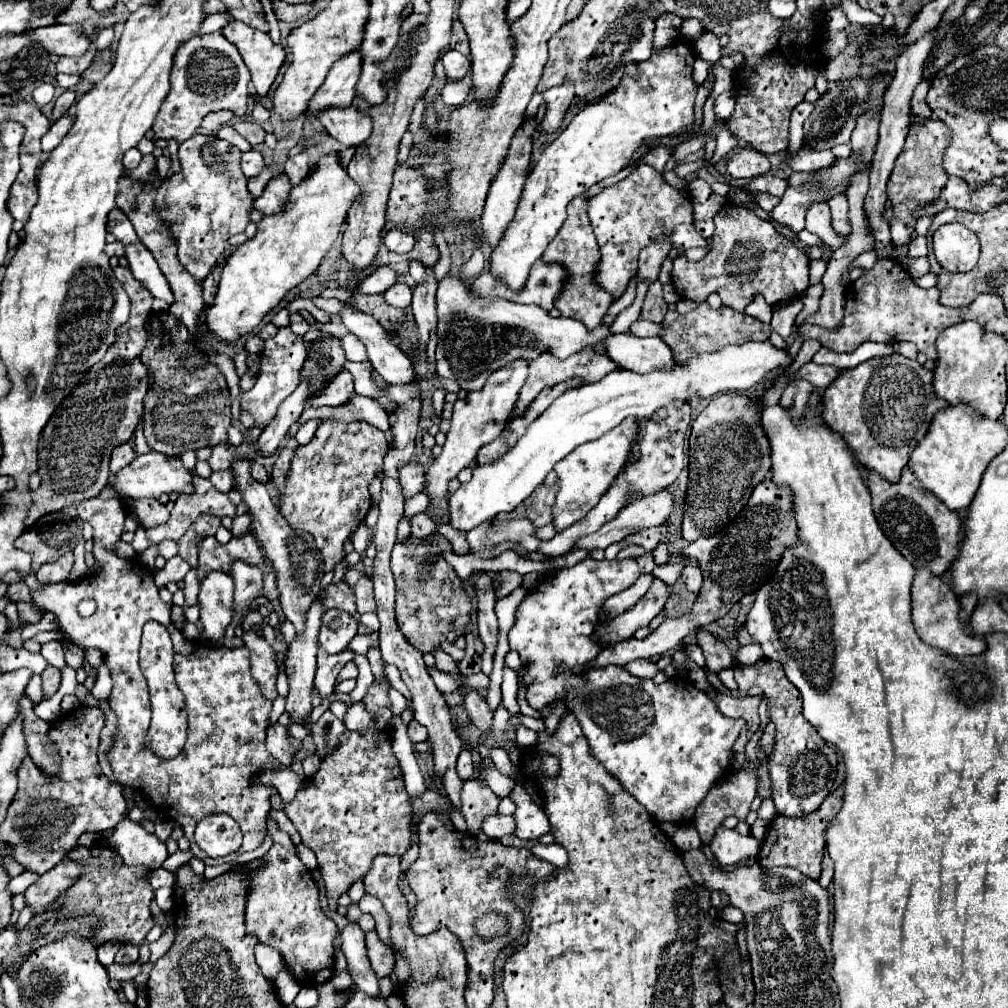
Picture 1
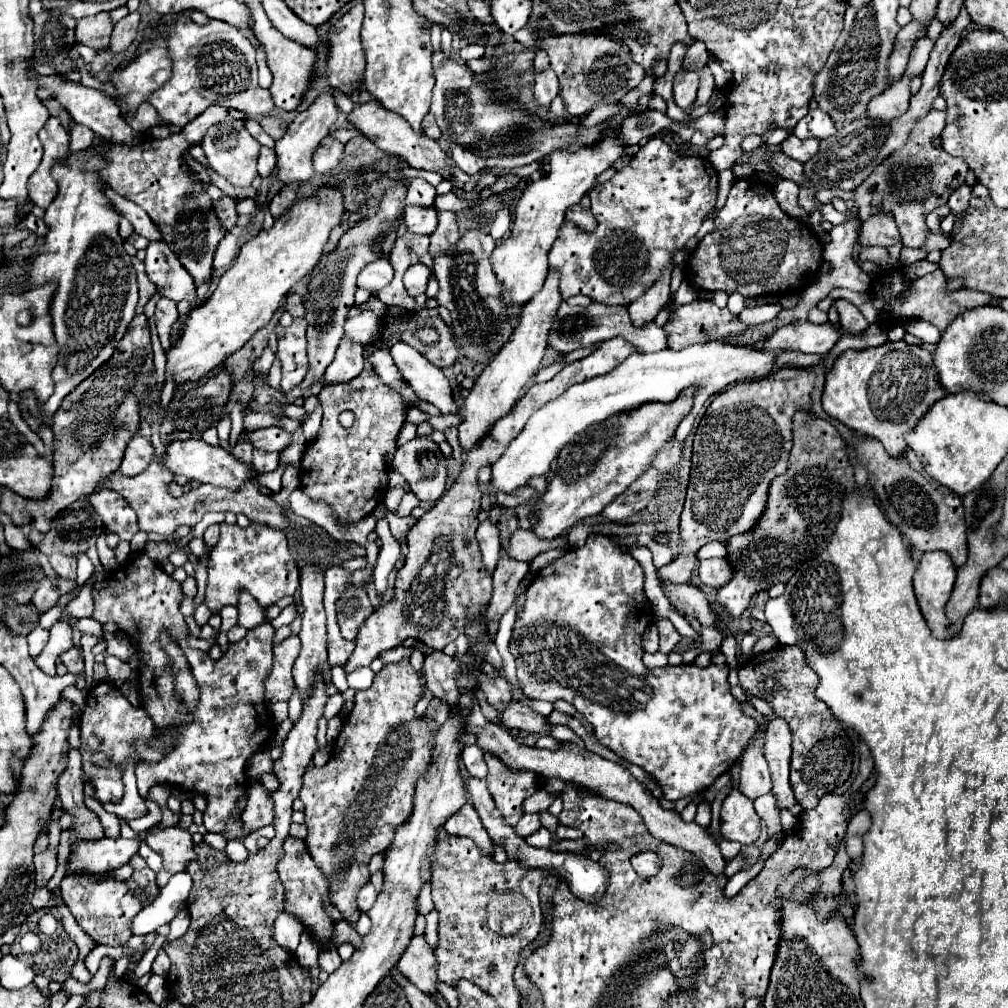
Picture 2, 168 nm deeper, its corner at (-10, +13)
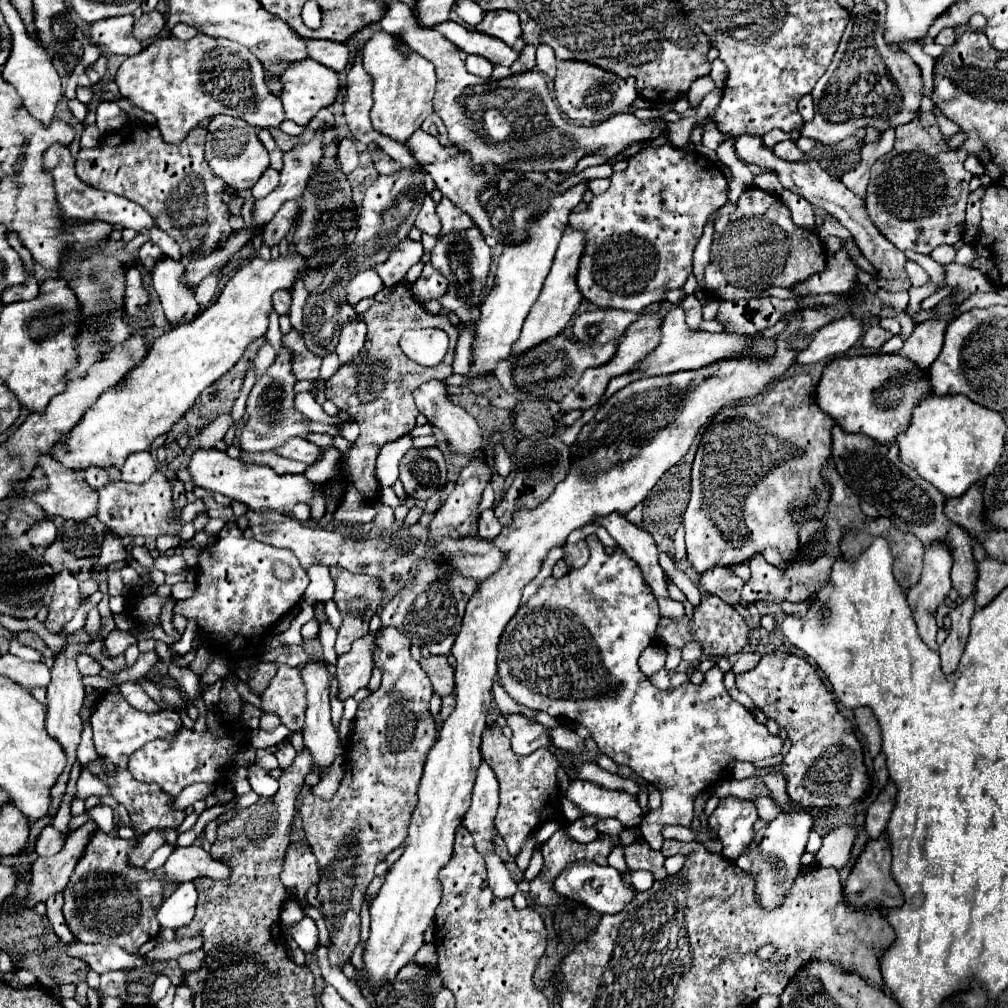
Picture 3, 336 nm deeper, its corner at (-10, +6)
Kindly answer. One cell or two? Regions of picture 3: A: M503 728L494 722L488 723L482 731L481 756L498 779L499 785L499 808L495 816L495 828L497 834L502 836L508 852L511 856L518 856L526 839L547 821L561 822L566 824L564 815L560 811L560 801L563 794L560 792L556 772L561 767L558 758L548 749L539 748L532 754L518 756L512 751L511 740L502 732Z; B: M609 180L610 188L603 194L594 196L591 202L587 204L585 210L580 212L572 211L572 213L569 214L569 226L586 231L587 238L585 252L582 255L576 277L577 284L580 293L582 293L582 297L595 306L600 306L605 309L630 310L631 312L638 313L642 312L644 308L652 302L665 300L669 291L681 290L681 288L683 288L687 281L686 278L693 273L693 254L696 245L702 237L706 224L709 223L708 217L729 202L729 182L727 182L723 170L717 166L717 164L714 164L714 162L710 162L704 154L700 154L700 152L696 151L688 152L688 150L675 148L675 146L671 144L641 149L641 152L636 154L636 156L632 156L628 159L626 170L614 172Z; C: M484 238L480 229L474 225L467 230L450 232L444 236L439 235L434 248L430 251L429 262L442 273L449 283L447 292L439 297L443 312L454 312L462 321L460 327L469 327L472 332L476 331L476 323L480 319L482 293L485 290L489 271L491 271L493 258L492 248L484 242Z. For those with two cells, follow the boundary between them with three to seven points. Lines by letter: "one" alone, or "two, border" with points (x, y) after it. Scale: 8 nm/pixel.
A: one
B: one
C: one

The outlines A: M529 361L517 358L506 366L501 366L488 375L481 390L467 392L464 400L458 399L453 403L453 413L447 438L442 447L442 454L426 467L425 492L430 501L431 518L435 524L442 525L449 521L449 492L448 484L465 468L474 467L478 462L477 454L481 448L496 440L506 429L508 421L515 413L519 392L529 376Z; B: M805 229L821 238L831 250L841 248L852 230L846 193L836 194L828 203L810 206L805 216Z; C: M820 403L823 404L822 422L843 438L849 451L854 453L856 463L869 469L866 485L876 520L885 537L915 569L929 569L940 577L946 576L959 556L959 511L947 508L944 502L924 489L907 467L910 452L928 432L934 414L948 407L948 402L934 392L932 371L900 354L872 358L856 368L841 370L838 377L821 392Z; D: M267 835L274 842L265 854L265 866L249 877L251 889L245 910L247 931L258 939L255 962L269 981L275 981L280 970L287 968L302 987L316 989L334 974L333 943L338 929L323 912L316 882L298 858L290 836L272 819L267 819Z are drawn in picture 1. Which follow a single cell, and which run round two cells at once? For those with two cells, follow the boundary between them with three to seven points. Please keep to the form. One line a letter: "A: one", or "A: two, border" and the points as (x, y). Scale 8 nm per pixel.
A: one
B: two, border (828, 203), (831, 226), (839, 235), (846, 236)
C: two, border (906, 467), (901, 471), (899, 479), (895, 482), (882, 477), (873, 469), (869, 470)
D: two, border (258, 941), (266, 942), (276, 949), (283, 958), (285, 967)

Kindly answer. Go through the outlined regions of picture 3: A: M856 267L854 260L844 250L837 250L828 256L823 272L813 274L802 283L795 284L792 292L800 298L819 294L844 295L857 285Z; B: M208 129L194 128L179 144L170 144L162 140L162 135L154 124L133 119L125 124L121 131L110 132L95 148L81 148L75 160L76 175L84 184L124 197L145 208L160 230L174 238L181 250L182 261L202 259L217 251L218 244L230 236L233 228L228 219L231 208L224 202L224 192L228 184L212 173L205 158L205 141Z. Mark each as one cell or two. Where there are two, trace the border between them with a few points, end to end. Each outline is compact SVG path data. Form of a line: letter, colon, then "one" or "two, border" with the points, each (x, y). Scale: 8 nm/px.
A: one
B: one

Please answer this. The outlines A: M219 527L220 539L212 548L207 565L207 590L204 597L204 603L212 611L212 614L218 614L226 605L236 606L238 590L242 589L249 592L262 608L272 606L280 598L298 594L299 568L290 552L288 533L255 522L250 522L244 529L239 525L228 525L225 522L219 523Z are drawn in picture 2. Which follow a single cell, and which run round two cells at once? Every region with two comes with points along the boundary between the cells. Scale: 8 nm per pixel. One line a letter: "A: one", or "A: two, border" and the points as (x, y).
A: one

